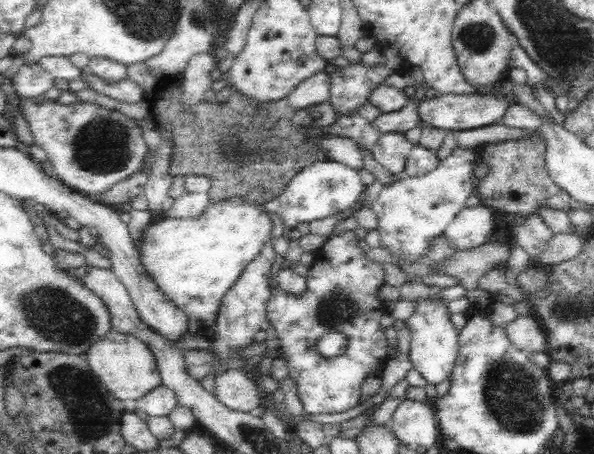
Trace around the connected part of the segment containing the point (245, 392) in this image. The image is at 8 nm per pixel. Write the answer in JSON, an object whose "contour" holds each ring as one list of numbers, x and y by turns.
{"contour":[[226,370,216,376,215,397,240,412,250,413,261,406,259,387,243,370]]}

